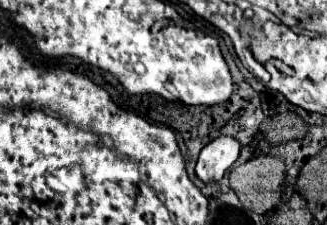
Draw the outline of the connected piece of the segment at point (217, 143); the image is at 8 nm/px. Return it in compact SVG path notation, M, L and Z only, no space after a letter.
M217 136L211 140L199 154L195 172L197 176L207 182L219 182L223 174L235 164L239 158L239 142L233 136Z

